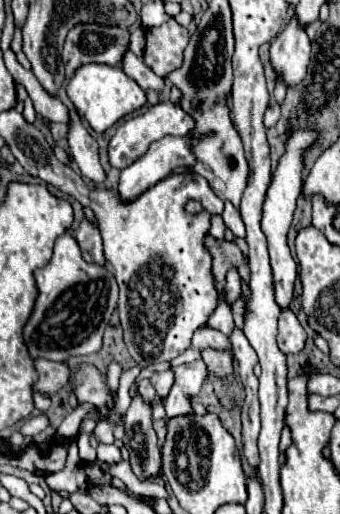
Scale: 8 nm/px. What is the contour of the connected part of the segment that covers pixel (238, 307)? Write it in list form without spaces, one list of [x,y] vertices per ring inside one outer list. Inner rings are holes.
[[[243,293],[237,297],[237,301],[231,305],[231,309],[233,309],[235,325],[237,327],[243,327],[243,313],[245,313],[245,295]]]

